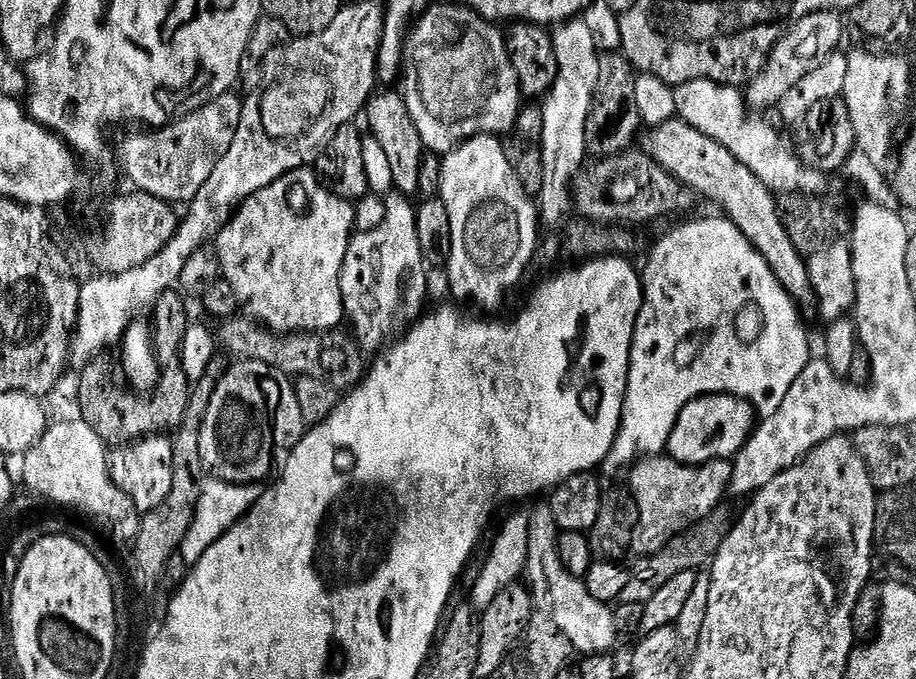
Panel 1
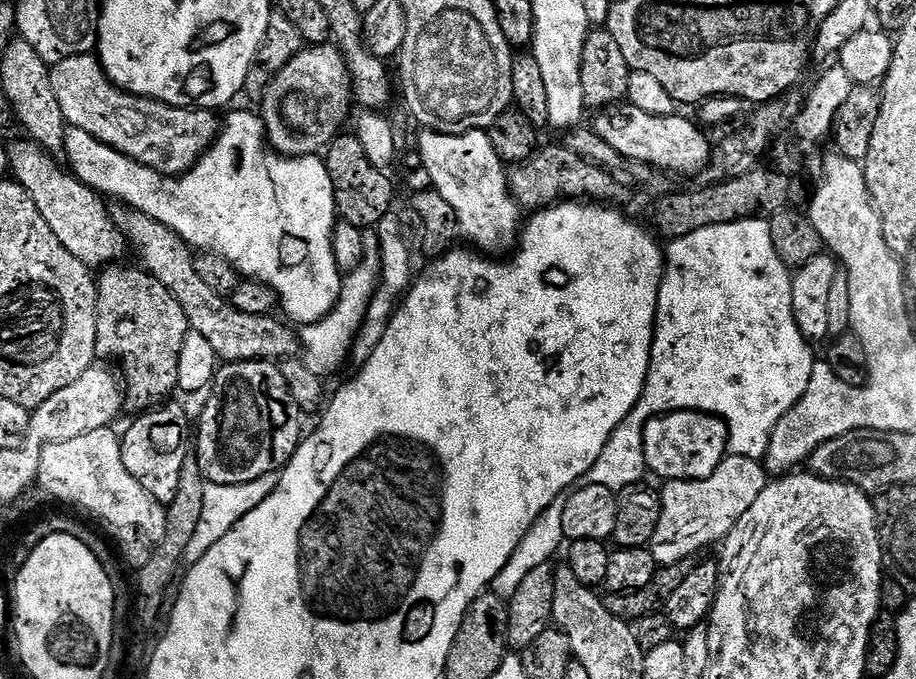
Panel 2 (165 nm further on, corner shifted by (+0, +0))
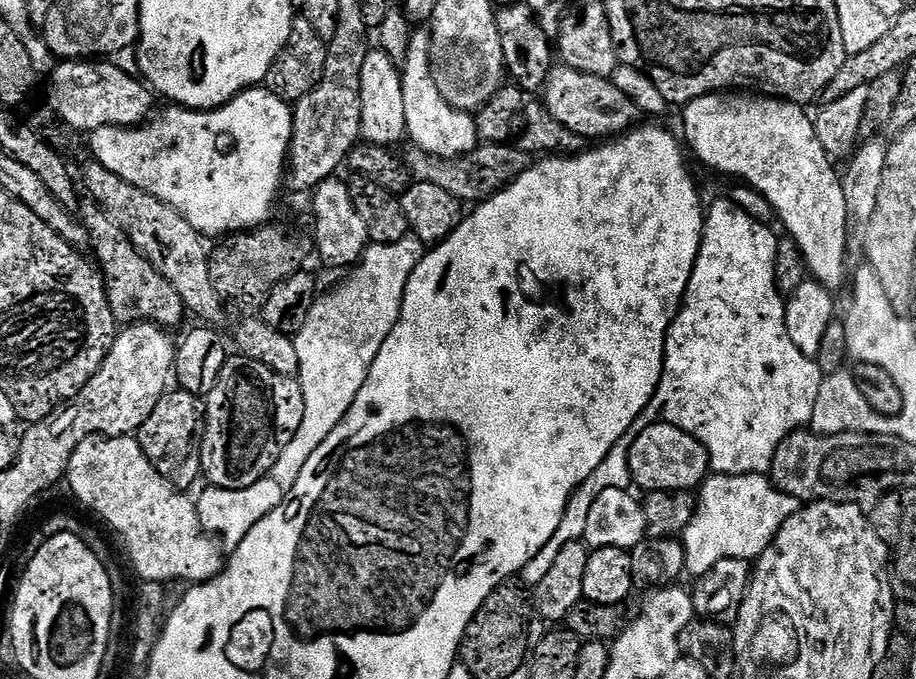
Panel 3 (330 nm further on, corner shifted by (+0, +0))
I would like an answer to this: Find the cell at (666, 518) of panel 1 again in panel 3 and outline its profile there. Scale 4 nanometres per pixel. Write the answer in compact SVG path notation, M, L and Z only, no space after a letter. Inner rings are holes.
M723 474L709 475L708 479L700 485L696 496L696 513L690 518L690 526L686 526L682 543L686 550L685 573L692 578L705 576L718 562L723 560L755 561L764 551L772 545L772 539L778 530L790 518L799 512L802 501L778 490L767 475L738 474L725 476Z

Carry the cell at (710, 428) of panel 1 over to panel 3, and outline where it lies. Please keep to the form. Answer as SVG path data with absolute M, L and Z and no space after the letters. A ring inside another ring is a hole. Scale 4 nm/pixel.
M655 424L634 438L634 446L630 446L628 455L628 474L631 483L644 488L645 493L696 490L710 475L708 451L698 438L686 434L686 430L669 424Z

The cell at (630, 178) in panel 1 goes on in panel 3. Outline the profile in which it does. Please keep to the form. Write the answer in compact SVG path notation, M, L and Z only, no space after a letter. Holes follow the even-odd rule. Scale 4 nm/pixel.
M480 142L477 143L473 152L467 152L464 156L456 156L452 160L443 160L441 156L431 156L415 146L409 147L409 149L409 152L406 152L406 161L408 168L412 172L413 181L430 182L434 186L442 186L442 190L450 190L450 194L454 194L454 198L467 203L469 200L469 205L472 206L488 200L494 194L501 192L503 188L509 188L530 167L529 153L522 151L512 142L507 144L486 144Z

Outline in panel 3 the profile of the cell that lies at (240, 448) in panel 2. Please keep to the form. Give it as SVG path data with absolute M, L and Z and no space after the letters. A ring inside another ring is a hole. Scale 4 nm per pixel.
M239 354L233 355L222 366L214 390L206 398L204 417L204 441L200 451L200 471L203 479L213 488L242 490L254 486L264 476L271 473L275 460L290 442L294 433L302 425L303 390L299 379L283 376L262 362L254 362Z

